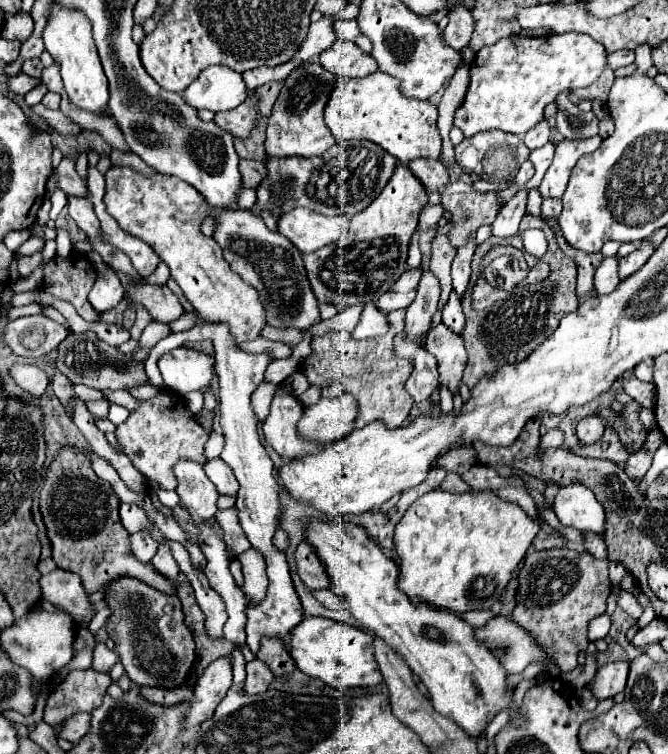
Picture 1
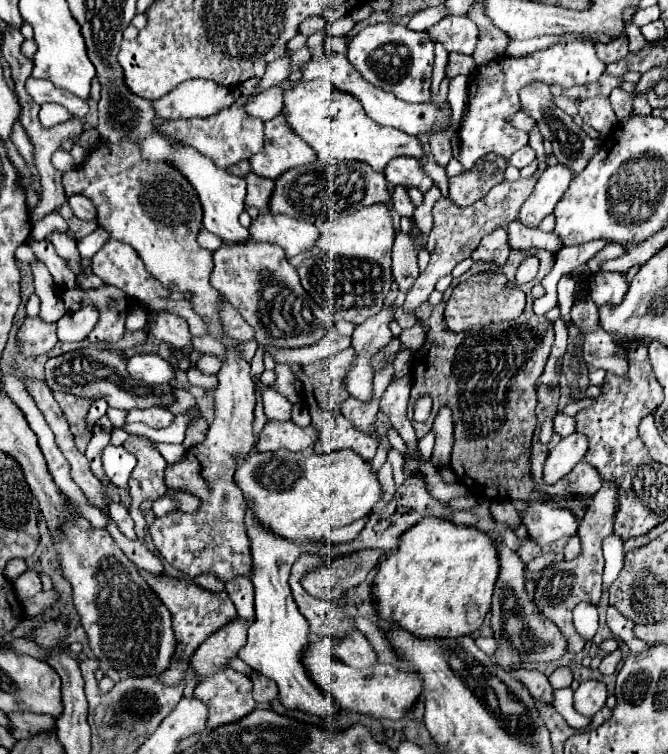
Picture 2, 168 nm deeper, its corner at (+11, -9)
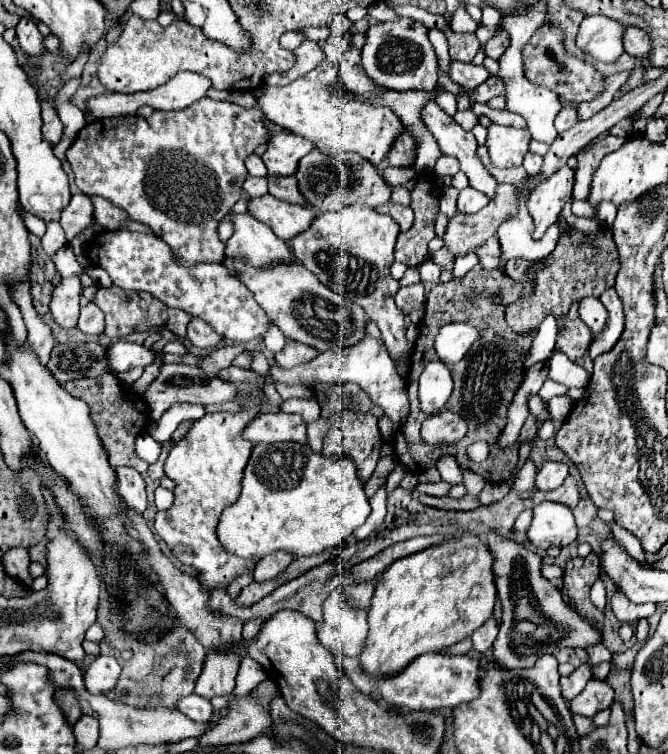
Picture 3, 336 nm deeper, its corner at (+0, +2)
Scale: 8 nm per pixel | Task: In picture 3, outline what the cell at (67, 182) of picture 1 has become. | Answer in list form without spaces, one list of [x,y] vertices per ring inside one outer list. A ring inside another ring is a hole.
[[[93,197],[93,205],[95,205],[95,221],[103,225],[103,229],[117,231],[129,219],[123,209],[119,209],[117,205],[113,205],[103,197]]]

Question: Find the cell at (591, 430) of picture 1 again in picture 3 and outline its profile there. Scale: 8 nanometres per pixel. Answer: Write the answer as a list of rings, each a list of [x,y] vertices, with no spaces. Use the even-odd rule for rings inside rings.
[[[549,461],[545,463],[539,471],[537,471],[537,477],[535,477],[535,489],[539,491],[553,491],[557,489],[565,477],[569,475],[569,469],[565,463],[555,463],[555,461]]]

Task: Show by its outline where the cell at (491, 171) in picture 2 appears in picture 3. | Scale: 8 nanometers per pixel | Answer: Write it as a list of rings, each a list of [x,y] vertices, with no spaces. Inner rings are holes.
[[[471,187],[463,189],[459,193],[459,197],[457,197],[457,209],[459,209],[459,213],[467,213],[467,215],[481,211],[487,203],[489,203],[487,197],[483,197],[483,193],[479,193],[479,191],[471,189]]]

